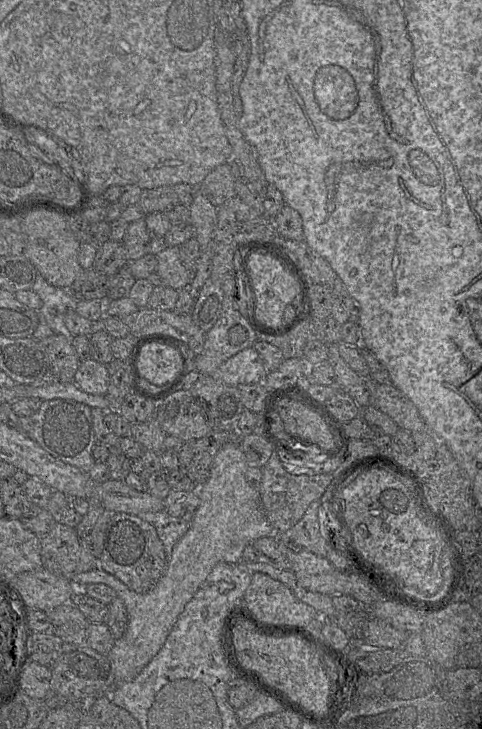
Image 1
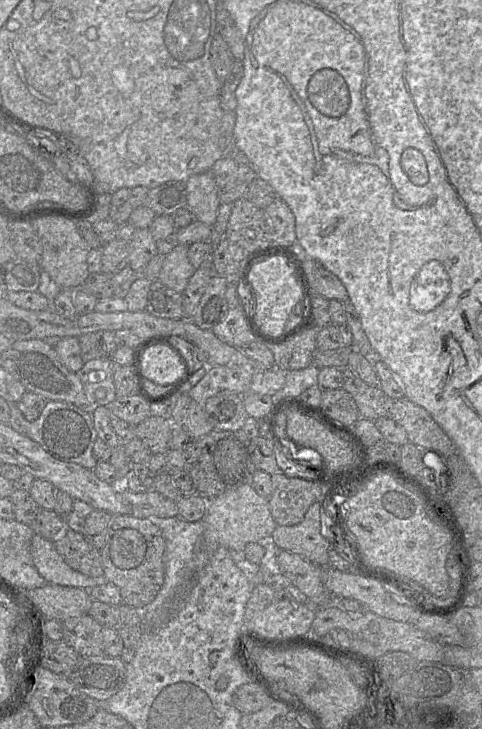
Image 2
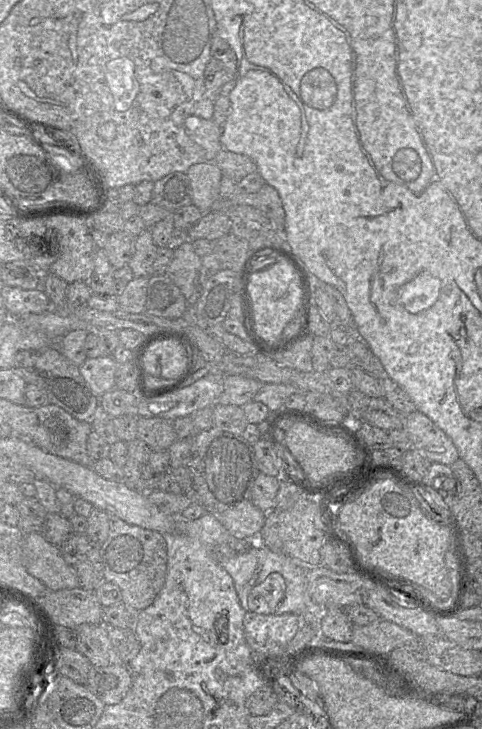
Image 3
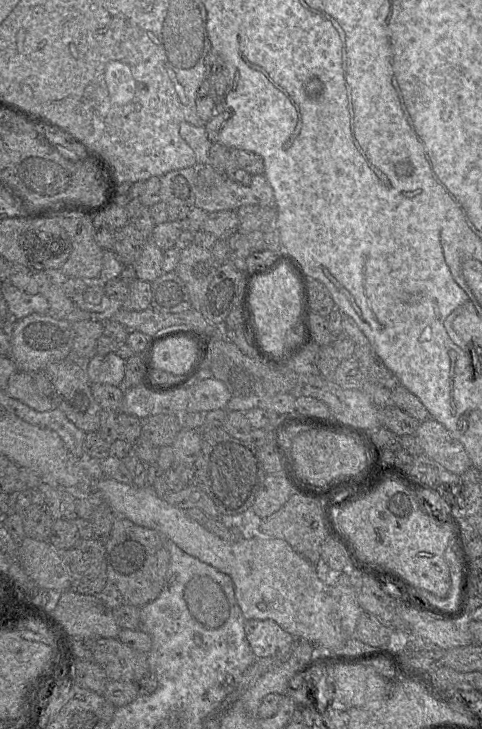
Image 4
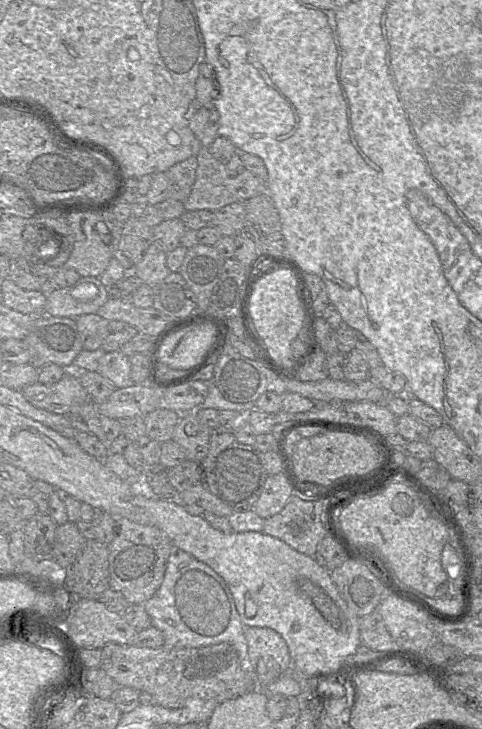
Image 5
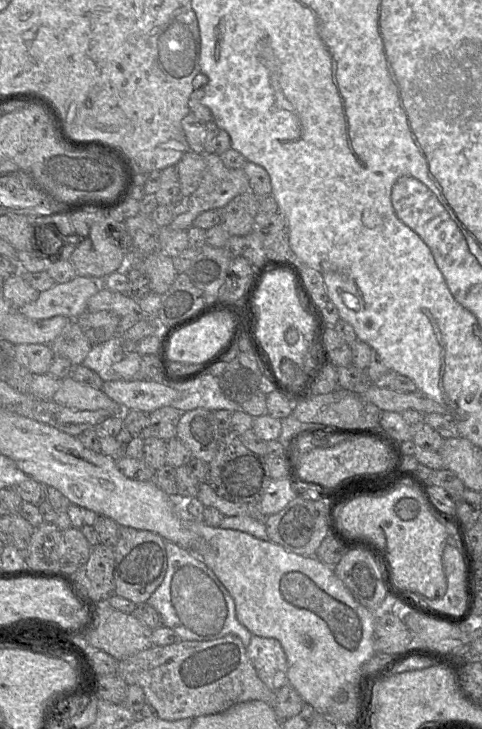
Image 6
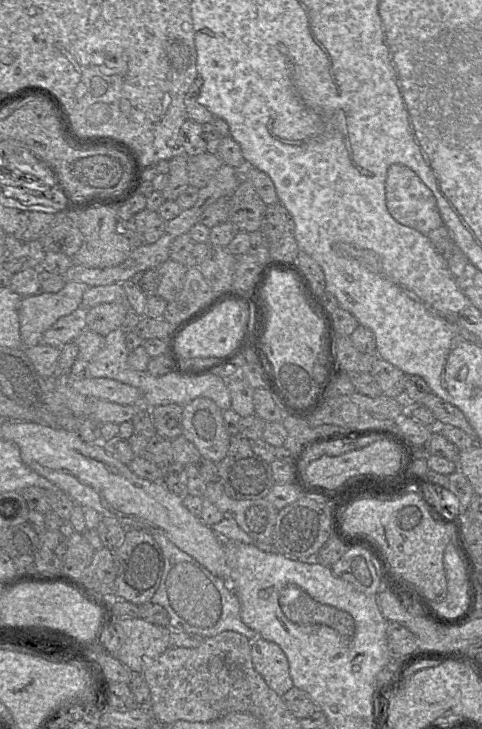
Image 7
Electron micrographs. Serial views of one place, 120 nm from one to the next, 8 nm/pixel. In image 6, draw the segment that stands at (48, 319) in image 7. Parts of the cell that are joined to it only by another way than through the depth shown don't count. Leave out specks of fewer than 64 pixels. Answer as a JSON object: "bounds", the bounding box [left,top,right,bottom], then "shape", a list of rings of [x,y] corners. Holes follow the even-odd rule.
{"bounds":[14,275,100,320],"shape":[[[76,275],[73,279],[71,279],[68,282],[56,283],[52,288],[40,292],[39,297],[35,301],[24,305],[20,309],[14,309],[14,310],[19,310],[21,314],[32,320],[44,320],[55,316],[65,316],[68,317],[69,319],[77,319],[80,315],[82,315],[87,311],[87,305],[89,299],[94,294],[96,294],[99,289],[100,289],[99,280],[94,280],[86,276]]]}

